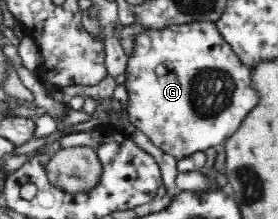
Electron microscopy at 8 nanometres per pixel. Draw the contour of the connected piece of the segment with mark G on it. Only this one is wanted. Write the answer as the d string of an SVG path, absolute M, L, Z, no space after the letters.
M197 21L172 24L159 30L145 29L135 38L125 73L128 102L119 112L119 118L131 122L153 145L172 155L175 160L225 142L242 126L247 114L261 102L251 68L245 66L232 46L224 41L214 22Z

